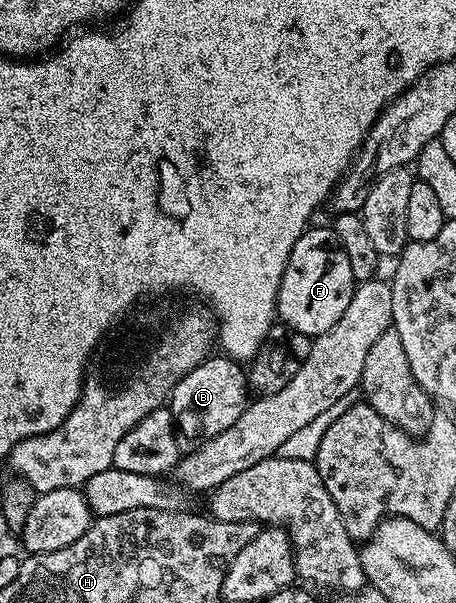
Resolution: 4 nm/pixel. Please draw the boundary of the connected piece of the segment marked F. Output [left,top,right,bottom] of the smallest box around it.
[276,228,356,339]

